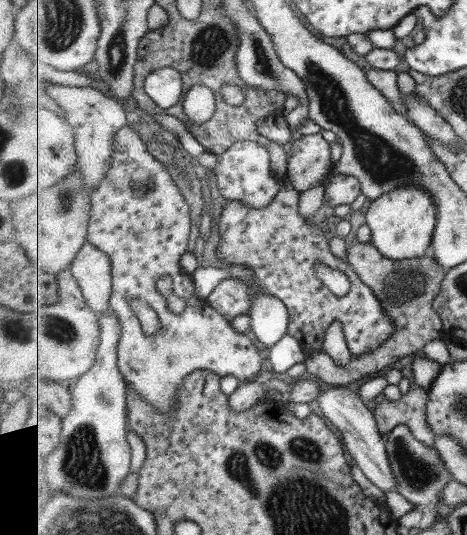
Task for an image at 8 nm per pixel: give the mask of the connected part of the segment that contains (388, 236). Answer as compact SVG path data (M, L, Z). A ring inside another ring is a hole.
M411 183L382 194L371 202L365 214L372 228L372 243L387 257L396 261L427 256L438 225L438 204L422 186Z

